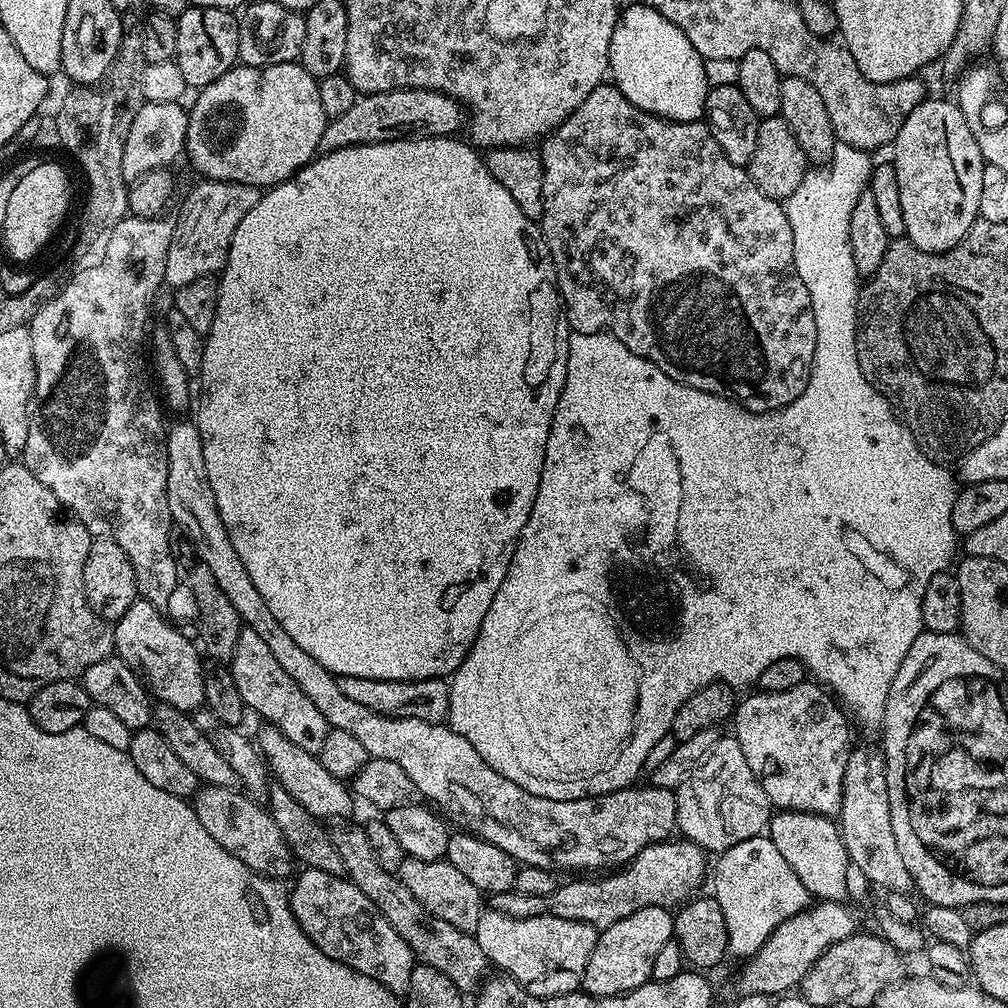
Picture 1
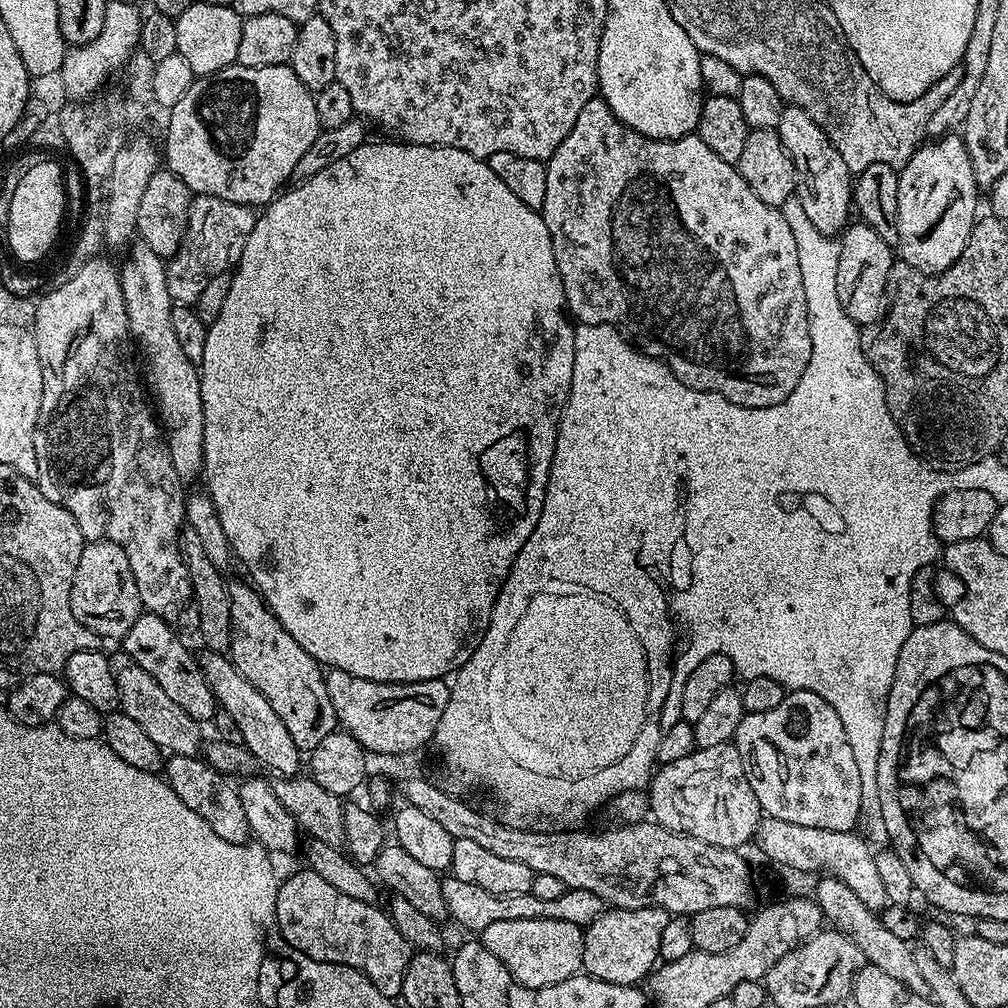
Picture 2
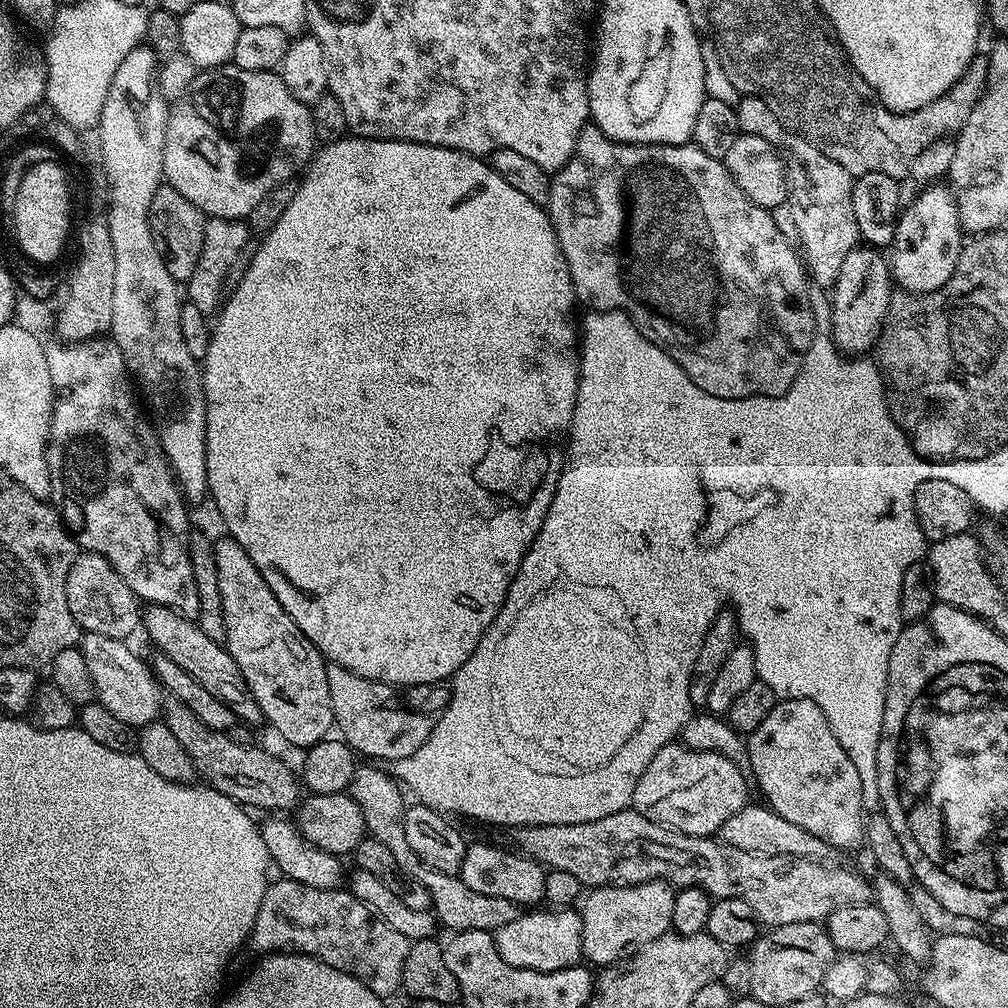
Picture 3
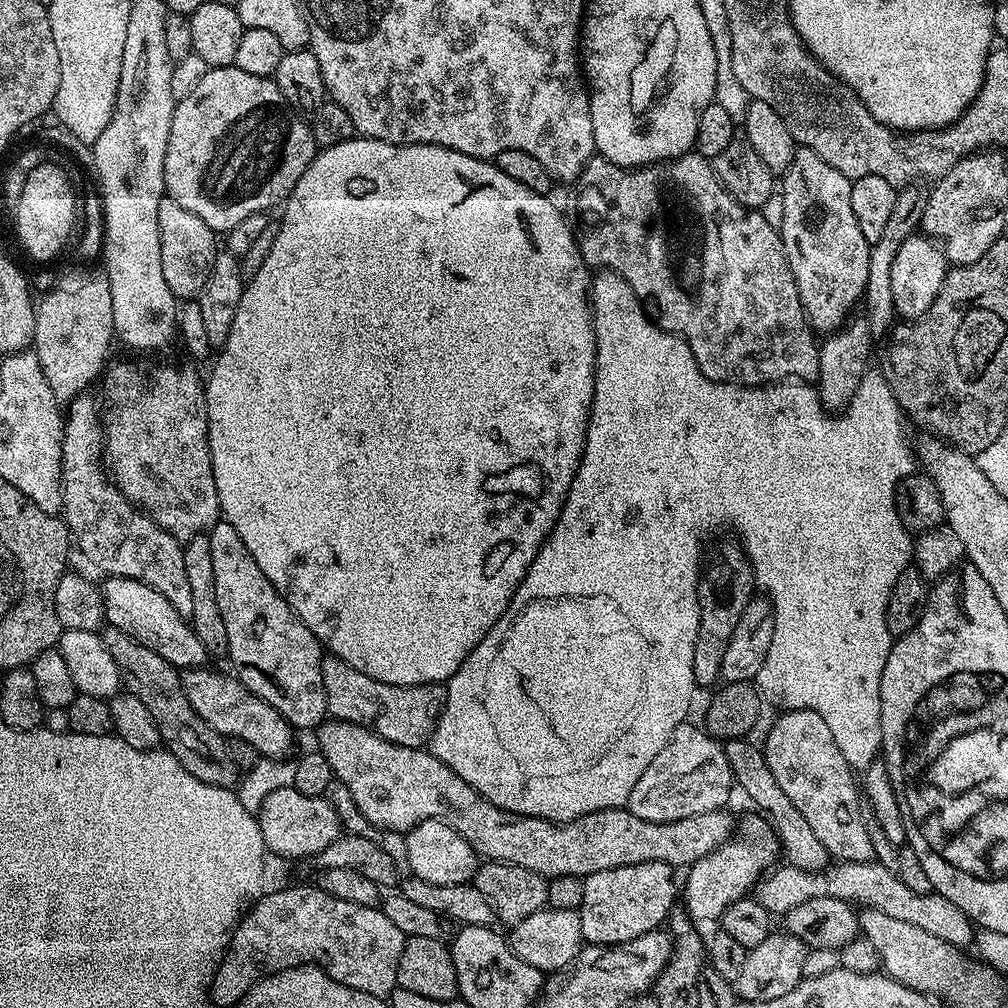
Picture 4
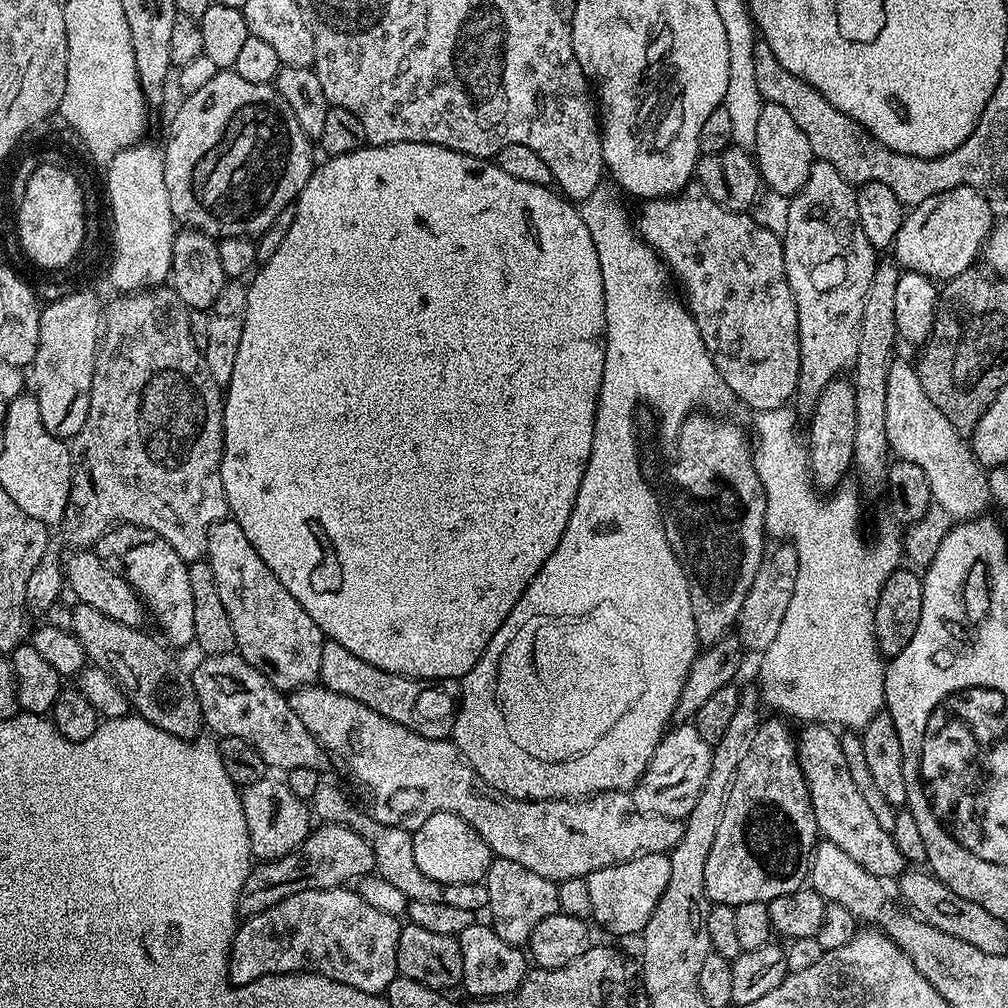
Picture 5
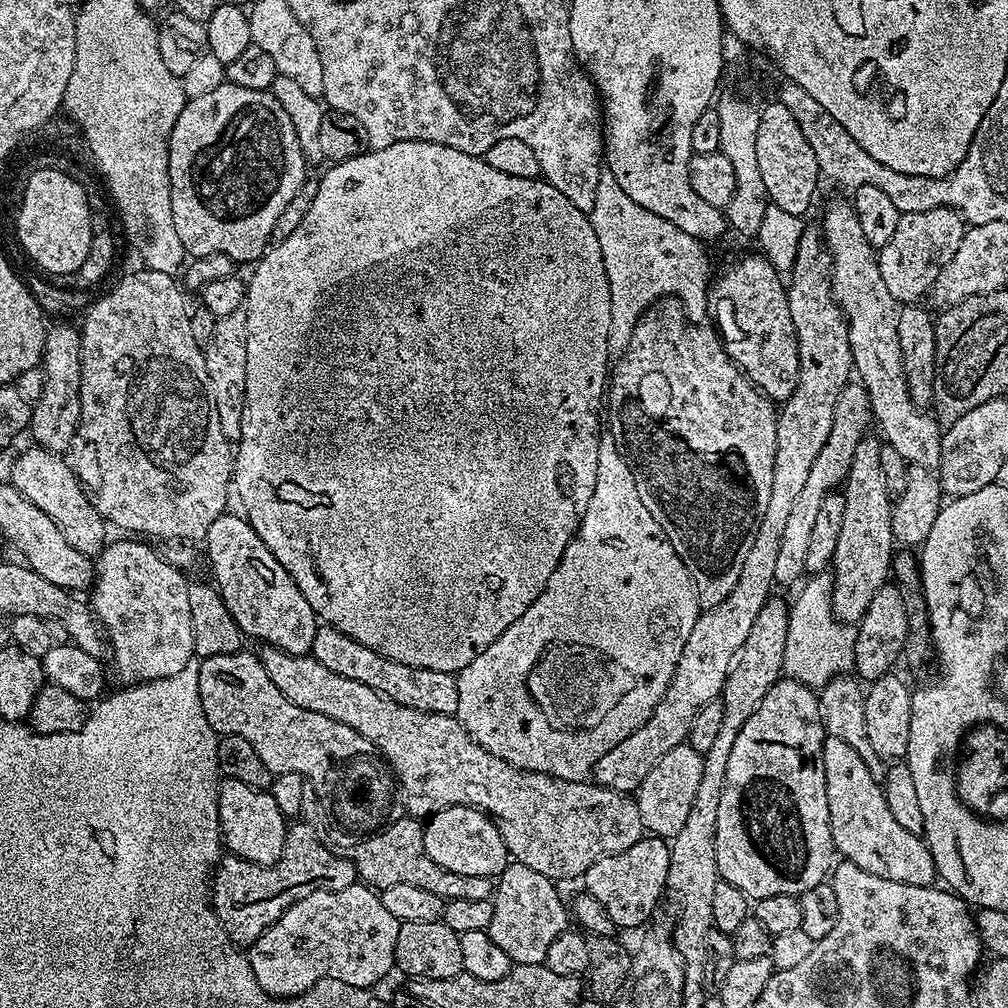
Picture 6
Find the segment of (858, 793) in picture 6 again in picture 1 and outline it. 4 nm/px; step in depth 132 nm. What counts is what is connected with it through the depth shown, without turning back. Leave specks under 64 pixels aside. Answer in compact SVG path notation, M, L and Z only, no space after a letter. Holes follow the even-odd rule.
M816 682L799 684L794 686L794 690L781 692L756 690L753 693L753 696L748 696L745 700L743 697L736 705L734 735L738 746L742 746L742 754L746 754L746 762L750 762L750 770L756 772L762 790L766 790L766 798L772 803L773 809L813 812L829 818L839 817L846 762L850 751L849 717L845 709Z

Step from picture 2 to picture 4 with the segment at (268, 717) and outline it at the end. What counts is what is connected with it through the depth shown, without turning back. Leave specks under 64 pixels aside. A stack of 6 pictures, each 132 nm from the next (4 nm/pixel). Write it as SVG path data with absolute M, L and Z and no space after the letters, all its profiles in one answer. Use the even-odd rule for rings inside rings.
M108 576L102 584L104 620L122 634L134 638L142 646L154 650L178 670L201 667L209 659L191 623L158 590L125 576Z

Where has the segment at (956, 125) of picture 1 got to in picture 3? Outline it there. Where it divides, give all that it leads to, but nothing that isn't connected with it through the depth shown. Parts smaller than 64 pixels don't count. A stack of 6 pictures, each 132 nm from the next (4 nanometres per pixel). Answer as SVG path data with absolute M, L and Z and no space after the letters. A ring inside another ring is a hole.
M937 182L917 194L901 211L896 221L896 237L893 238L890 251L890 271L893 281L906 292L933 292L954 274L962 247L962 229L958 218L956 197L947 183Z

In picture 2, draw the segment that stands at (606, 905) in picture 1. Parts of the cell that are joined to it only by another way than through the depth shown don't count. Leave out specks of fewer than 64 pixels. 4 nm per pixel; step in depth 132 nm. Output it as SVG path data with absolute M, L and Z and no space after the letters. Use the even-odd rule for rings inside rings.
M451 874L441 879L442 898L446 898L448 916L456 919L464 928L469 928L473 934L479 934L491 926L494 922L510 922L511 920L561 920L562 922L574 922L580 928L587 928L594 918L605 911L606 905L598 898L598 894L590 894L590 890L578 890L569 888L558 898L546 902L542 898L534 898L531 892L526 894L514 894L513 896L499 896L474 886L471 882L462 882L462 878Z

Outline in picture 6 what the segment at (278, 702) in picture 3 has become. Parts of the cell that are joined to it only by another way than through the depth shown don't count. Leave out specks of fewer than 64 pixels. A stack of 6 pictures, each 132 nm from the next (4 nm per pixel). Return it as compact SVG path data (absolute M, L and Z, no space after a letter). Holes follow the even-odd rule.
M240 514L214 518L202 544L208 547L208 560L216 579L214 587L222 602L226 602L226 610L230 610L234 622L238 622L241 633L264 640L260 642L286 654L309 655L318 627L316 611L306 602L291 574L270 554L266 542L254 534L250 522Z

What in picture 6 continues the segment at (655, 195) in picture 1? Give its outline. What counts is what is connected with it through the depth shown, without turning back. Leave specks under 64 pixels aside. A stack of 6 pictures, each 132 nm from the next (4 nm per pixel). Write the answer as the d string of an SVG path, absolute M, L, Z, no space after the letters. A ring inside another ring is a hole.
M763 254L755 255L742 257L717 280L715 277L706 293L706 300L709 305L712 303L712 316L716 319L714 328L724 343L726 354L762 395L773 402L783 402L790 398L790 394L794 394L794 386L798 386L798 338L794 330L794 318L790 318L788 290L781 273Z

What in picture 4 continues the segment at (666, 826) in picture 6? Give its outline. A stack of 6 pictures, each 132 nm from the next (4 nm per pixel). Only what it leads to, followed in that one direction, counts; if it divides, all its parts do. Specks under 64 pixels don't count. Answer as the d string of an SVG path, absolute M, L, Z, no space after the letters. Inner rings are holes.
M685 722L670 734L666 746L658 750L658 758L646 766L646 774L630 790L626 807L646 822L678 822L682 818L694 818L694 814L721 811L732 788L734 792L730 762L726 762L721 741L708 735L703 727L695 728L692 722Z

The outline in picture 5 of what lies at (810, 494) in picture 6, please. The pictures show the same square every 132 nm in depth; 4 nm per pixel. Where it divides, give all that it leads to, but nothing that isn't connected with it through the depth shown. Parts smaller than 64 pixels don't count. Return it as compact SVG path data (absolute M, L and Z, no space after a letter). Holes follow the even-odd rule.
M788 542L777 543L775 547L758 566L758 574L754 574L754 582L746 594L746 602L742 602L742 610L734 625L741 645L755 654L762 654L776 641L778 630L784 625L786 606L790 606L790 598L794 598L794 582L800 565L796 549Z

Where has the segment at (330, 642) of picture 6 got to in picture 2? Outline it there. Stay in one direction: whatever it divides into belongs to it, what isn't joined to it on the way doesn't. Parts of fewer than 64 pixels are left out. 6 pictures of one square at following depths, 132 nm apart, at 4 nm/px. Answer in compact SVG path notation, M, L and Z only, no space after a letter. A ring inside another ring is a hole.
M341 668L327 669L324 681L330 694L330 702L334 702L337 725L356 738L369 753L381 752L384 756L400 756L403 752L418 751L423 744L431 745L438 730L438 722L442 722L442 713L446 711L446 702L452 693L449 681L444 678L413 684L387 684L346 674L346 670Z

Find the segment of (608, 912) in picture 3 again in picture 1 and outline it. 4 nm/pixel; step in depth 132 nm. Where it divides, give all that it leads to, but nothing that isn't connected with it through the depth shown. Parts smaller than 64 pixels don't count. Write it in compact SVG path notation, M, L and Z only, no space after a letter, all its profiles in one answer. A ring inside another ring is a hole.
M646 906L642 910L634 910L634 914L622 918L622 922L614 922L614 926L603 929L596 937L594 954L590 954L590 962L586 966L586 974L582 985L583 991L590 996L621 996L624 992L629 992L648 983L652 979L654 957L660 953L662 946L666 946L666 942L674 939L673 919L673 913L667 908Z

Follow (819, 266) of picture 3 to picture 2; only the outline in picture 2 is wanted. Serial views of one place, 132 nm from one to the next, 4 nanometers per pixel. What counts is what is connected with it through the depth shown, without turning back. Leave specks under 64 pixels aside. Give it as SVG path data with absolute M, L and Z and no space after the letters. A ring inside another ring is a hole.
M784 107L776 132L782 138L782 146L792 155L796 171L795 199L802 202L806 218L810 218L822 234L835 237L843 233L850 220L848 211L851 213L854 208L854 173L842 162L842 154L834 150L834 142L830 142L822 126L801 108Z

